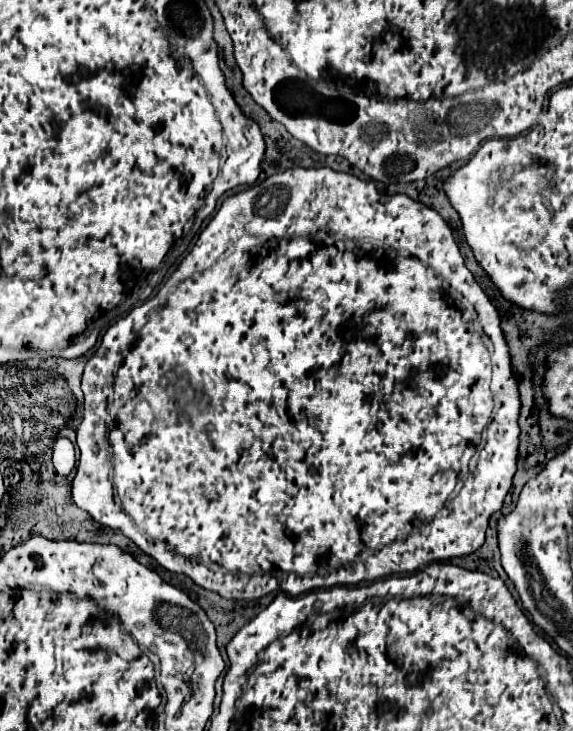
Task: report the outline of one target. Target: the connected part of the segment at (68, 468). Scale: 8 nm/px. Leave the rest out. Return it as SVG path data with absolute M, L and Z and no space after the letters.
M58 438L54 444L54 454L52 454L52 462L58 474L68 476L74 470L76 464L76 452L74 446L68 438Z

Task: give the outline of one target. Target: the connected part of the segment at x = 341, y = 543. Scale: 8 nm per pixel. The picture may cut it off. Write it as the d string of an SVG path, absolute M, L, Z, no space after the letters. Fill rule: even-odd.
M300 166L288 168L286 172L274 174L274 176L266 178L264 182L250 186L248 190L242 190L234 196L228 196L222 202L216 216L202 230L196 246L182 260L178 270L168 278L168 282L158 290L158 294L154 298L144 302L144 318L142 318L142 306L138 306L126 318L118 320L112 328L108 328L108 332L104 334L100 348L88 360L82 375L83 419L78 430L76 430L78 448L80 448L80 462L78 462L76 478L72 482L72 498L74 498L76 506L86 510L102 526L122 530L124 536L128 536L142 552L152 556L166 570L182 572L182 574L190 576L198 586L208 588L212 592L218 592L222 598L228 598L228 600L258 600L258 598L262 598L270 592L278 592L278 590L286 592L290 596L298 596L298 594L304 594L304 592L310 592L316 588L352 586L352 584L362 584L362 582L374 582L378 578L392 576L392 574L416 572L418 568L428 566L432 562L472 554L484 544L488 520L494 512L498 512L502 508L504 496L508 494L508 490L512 486L512 478L516 474L518 444L520 444L520 426L518 426L520 396L518 396L518 380L514 378L514 370L510 364L510 354L508 354L508 350L504 350L504 346L506 346L506 340L504 340L504 334L500 330L498 310L494 308L490 298L484 294L484 290L478 286L478 282L474 280L474 276L466 268L464 258L460 254L460 248L452 236L452 230L448 228L448 224L444 222L444 218L436 210L424 206L422 202L412 200L406 194L386 196L386 194L378 192L378 188L372 180L364 182L364 180L356 178L354 174L336 172L332 168L300 168ZM434 426L442 426L442 430L446 430L446 440L442 438L442 446L438 446L440 450L434 450ZM486 428L488 428L488 444L480 450L480 460L478 460L476 470L468 472L468 460L474 456L476 448L480 446L478 442L482 440L482 432ZM462 474L466 474L466 480L464 480L460 494L456 498L448 500Z

